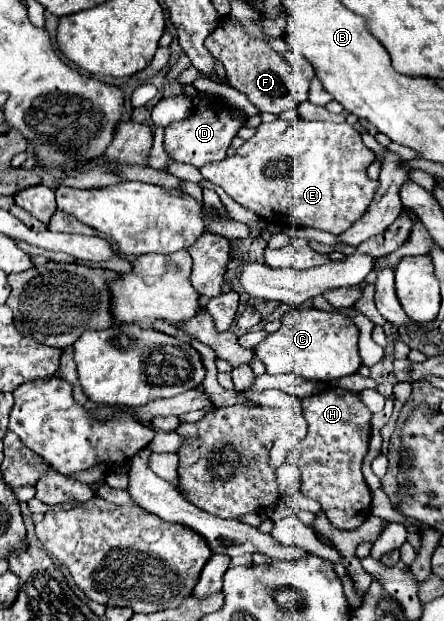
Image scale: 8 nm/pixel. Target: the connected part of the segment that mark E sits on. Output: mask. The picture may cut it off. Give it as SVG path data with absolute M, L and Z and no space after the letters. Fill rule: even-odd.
M278 118L270 124L262 122L256 128L256 134L246 140L234 156L206 164L204 168L200 168L200 172L212 184L224 188L232 200L256 212L268 222L276 220L276 216L282 214L288 218L294 216L300 226L342 234L364 216L378 192L380 184L376 180L370 180L366 174L366 168L372 164L374 158L374 152L364 146L360 134L348 122L308 122L302 118L296 122L284 122Z

